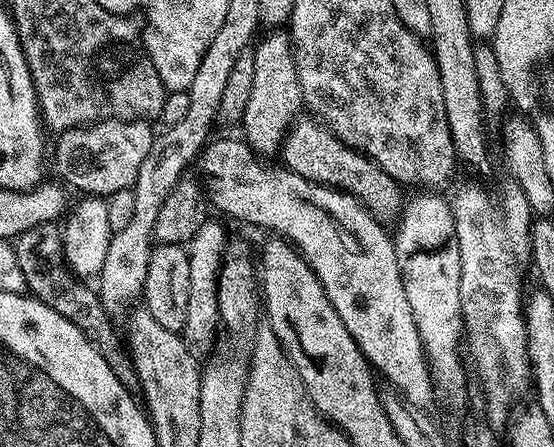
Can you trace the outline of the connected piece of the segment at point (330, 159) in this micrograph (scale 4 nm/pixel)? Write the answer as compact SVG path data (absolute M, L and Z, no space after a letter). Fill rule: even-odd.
M294 119L285 134L285 142L279 153L280 159L285 159L282 160L284 167L316 184L328 184L331 188L349 192L365 205L372 216L385 222L389 222L389 219L392 221L395 216L395 208L393 212L395 182L391 174L387 174L387 170L379 167L365 153L344 144L320 119L301 119Z

